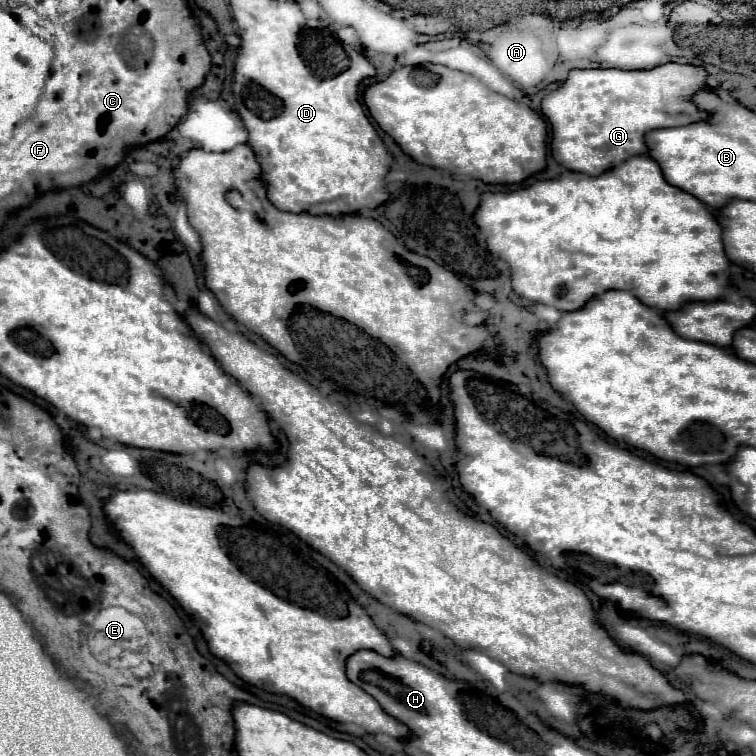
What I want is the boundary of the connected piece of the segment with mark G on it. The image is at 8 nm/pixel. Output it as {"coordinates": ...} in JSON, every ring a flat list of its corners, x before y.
{"coordinates":[[666,63,648,71,572,69,566,81,542,99,542,113,552,125,552,157,570,171,598,175,598,171,606,171,606,167,614,167,614,163,622,163,622,159,628,159,630,155,646,153,646,143,642,143,646,131,686,125,702,115,702,111,690,103,690,95,694,95,698,87,708,87,706,79,708,73,702,67,678,63]]}

